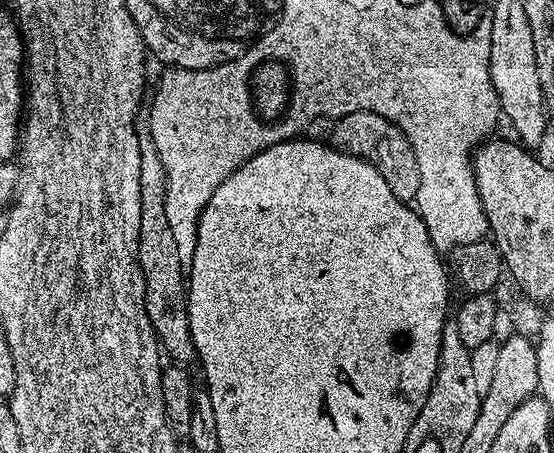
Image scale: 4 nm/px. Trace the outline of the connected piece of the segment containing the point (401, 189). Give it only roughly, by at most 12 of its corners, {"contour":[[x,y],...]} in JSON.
{"contour":[[371,111],[333,120],[329,142],[366,159],[413,204],[420,169],[408,137]]}

